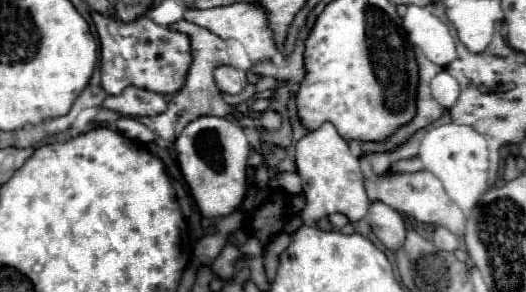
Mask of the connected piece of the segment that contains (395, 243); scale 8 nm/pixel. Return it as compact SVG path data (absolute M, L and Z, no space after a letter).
M373 202L365 220L371 224L375 236L383 242L385 248L391 252L401 250L405 242L405 224L399 212L381 202Z

